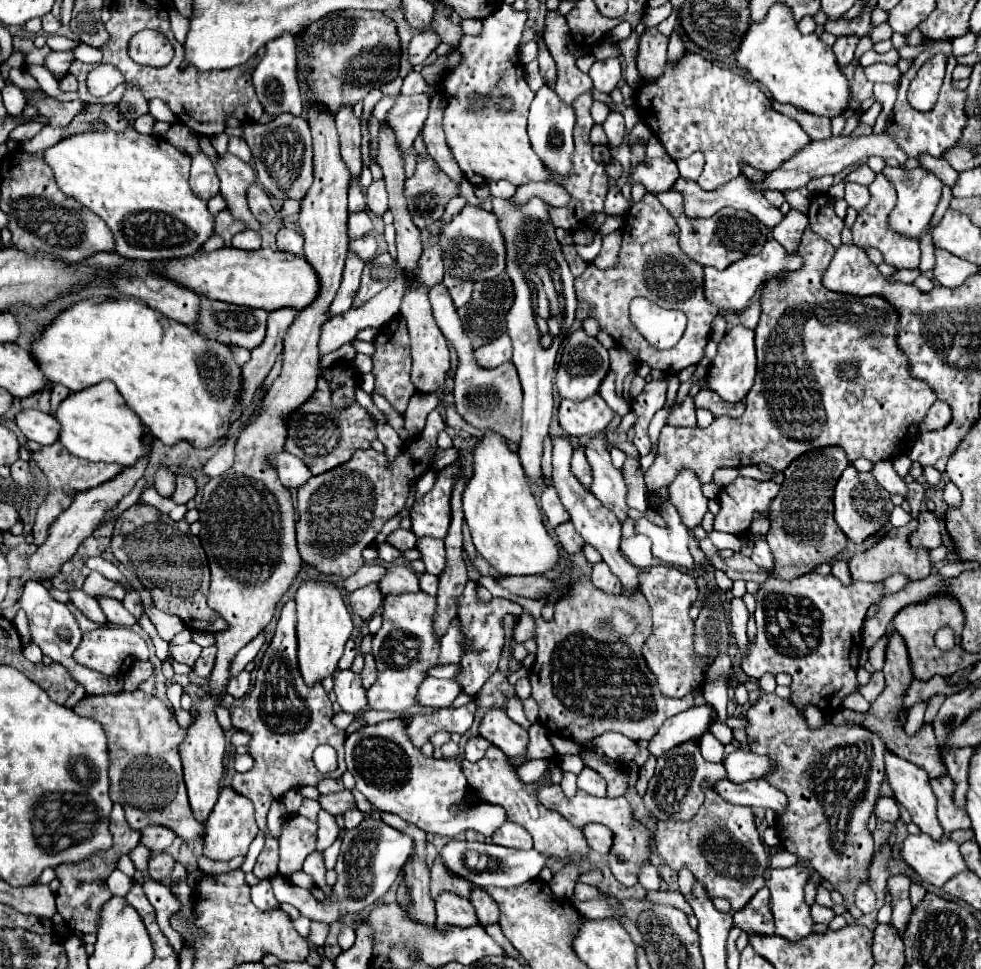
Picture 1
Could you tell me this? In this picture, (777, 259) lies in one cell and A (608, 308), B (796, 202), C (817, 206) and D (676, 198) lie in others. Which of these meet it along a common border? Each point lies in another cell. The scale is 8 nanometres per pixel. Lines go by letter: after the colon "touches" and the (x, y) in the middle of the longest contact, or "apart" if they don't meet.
A: touches (705, 294)
B: apart
C: apart
D: touches (737, 260)

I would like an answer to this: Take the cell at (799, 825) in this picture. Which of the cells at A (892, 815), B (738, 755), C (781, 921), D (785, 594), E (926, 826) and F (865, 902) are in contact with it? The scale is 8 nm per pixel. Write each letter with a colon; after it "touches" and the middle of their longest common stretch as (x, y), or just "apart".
A: touches (875, 804)
B: touches (769, 757)
C: touches (807, 865)
D: touches (796, 707)
E: touches (884, 763)
F: touches (855, 890)

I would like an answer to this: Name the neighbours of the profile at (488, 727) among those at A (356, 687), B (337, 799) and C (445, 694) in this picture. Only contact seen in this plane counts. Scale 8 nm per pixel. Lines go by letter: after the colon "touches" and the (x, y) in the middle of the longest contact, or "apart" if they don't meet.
A: apart
B: apart
C: apart

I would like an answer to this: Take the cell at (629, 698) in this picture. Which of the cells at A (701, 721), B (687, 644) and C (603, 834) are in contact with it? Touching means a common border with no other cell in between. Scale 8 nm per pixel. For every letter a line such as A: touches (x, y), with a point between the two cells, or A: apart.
A: touches (669, 718)
B: touches (646, 661)
C: apart

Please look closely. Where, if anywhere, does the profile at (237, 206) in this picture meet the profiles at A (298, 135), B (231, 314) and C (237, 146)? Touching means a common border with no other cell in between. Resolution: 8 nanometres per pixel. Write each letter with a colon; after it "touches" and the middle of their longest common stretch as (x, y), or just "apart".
A: touches (255, 174)
B: apart
C: touches (238, 157)

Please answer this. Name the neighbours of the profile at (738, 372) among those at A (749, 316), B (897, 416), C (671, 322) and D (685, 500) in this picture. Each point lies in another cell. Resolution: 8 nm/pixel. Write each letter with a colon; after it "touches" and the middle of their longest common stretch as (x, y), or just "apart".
A: touches (747, 327)
B: touches (756, 365)
C: apart
D: apart

